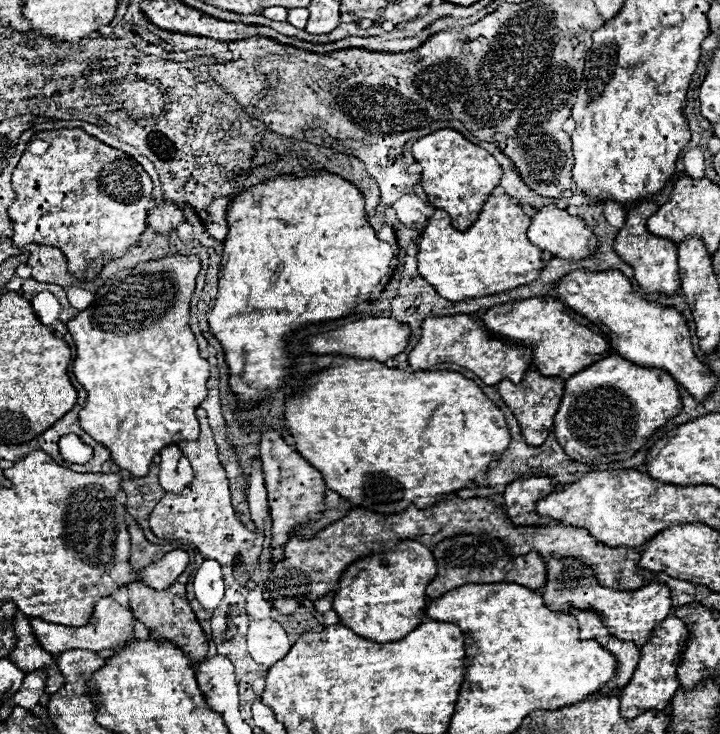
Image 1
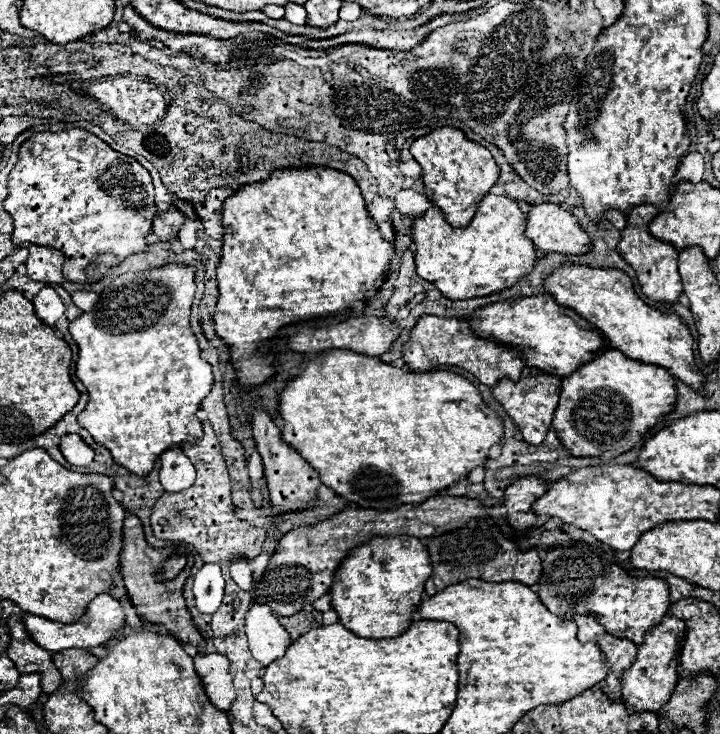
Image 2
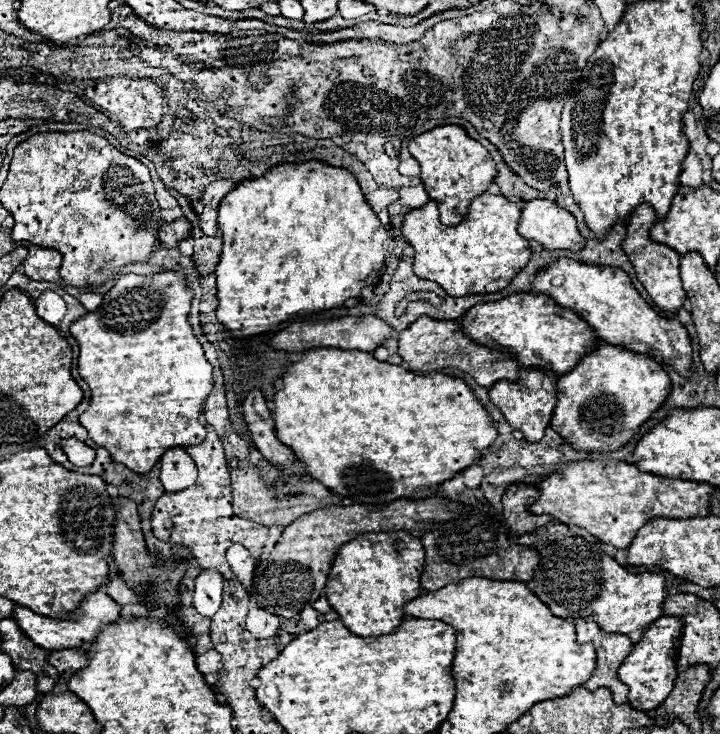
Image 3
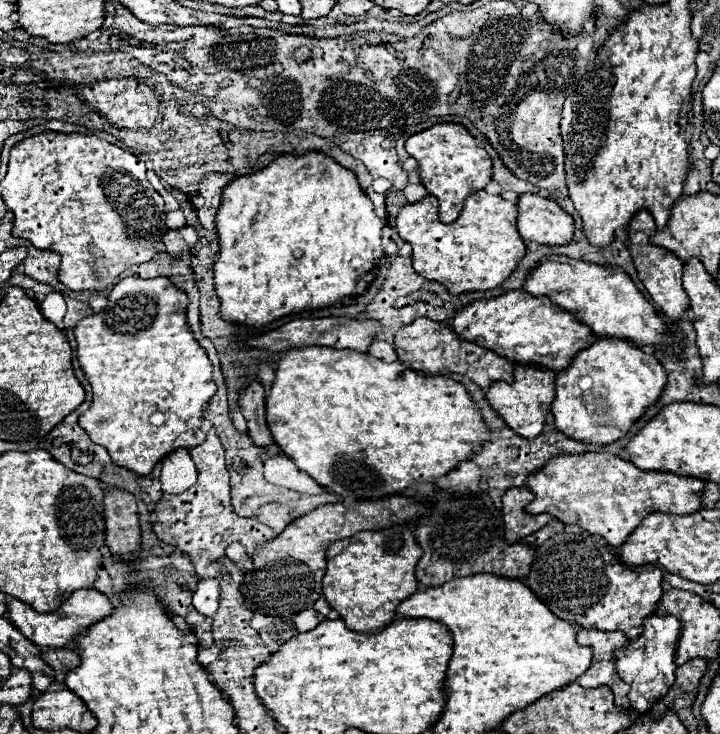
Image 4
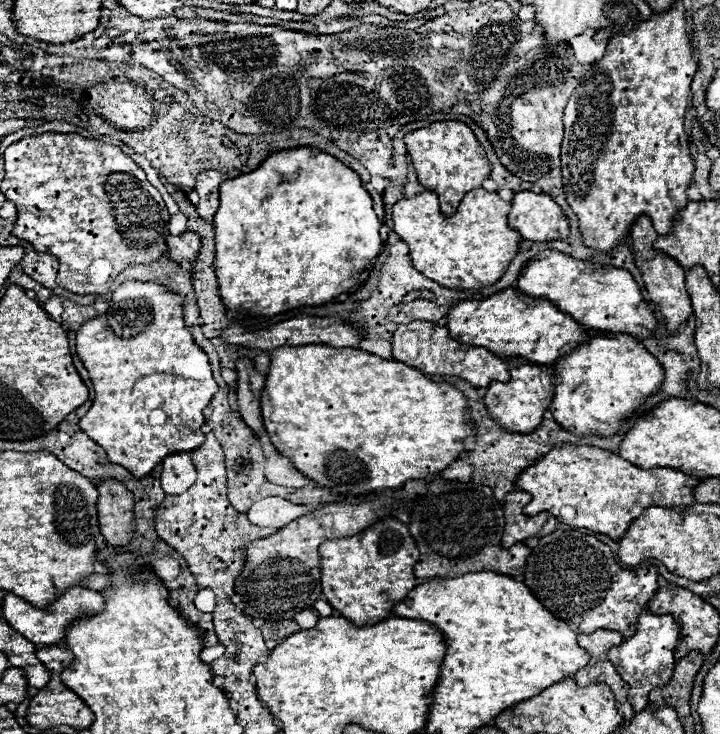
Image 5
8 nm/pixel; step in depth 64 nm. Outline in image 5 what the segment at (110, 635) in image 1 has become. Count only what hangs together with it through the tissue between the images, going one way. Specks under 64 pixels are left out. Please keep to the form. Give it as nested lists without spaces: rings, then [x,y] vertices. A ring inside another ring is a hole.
[[[74,586],[74,588],[64,590],[54,602],[50,602],[44,608],[36,608],[36,606],[28,604],[26,600],[22,600],[20,596],[14,596],[12,592],[4,592],[4,598],[2,598],[2,618],[8,622],[10,628],[20,632],[32,644],[36,644],[36,646],[54,646],[54,644],[62,642],[62,636],[64,636],[68,624],[72,624],[80,616],[104,610],[102,606],[104,606],[102,604],[102,596],[98,592],[82,588],[82,586]]]

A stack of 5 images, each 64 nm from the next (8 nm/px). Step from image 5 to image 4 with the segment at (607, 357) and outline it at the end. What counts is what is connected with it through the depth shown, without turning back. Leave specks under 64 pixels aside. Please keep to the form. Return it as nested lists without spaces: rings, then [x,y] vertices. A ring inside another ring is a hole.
[[[604,338],[594,342],[590,348],[580,350],[568,368],[556,374],[556,398],[552,402],[552,416],[556,428],[574,440],[588,440],[590,444],[612,444],[622,438],[630,426],[644,414],[644,410],[660,396],[666,384],[666,372],[656,356],[642,352],[630,340]]]

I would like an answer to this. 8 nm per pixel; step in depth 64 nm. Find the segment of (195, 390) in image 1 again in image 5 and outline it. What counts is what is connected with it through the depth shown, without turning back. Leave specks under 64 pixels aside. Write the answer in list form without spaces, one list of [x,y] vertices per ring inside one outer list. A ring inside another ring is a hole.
[[[124,282],[114,290],[108,312],[80,326],[76,332],[76,352],[86,366],[96,392],[90,410],[80,418],[80,428],[104,448],[112,464],[124,464],[136,478],[142,478],[166,456],[192,452],[204,442],[202,424],[206,418],[202,410],[212,400],[218,384],[212,378],[206,352],[194,344],[192,334],[184,324],[180,296],[156,282]]]

